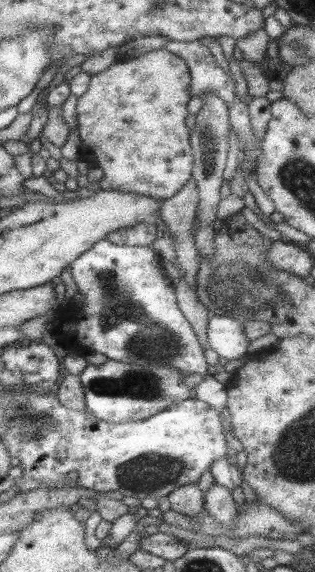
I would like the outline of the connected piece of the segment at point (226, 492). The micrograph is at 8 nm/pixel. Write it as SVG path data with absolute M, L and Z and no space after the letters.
M214 483L205 493L205 510L222 525L236 521L240 507L233 500L231 491L219 483Z

